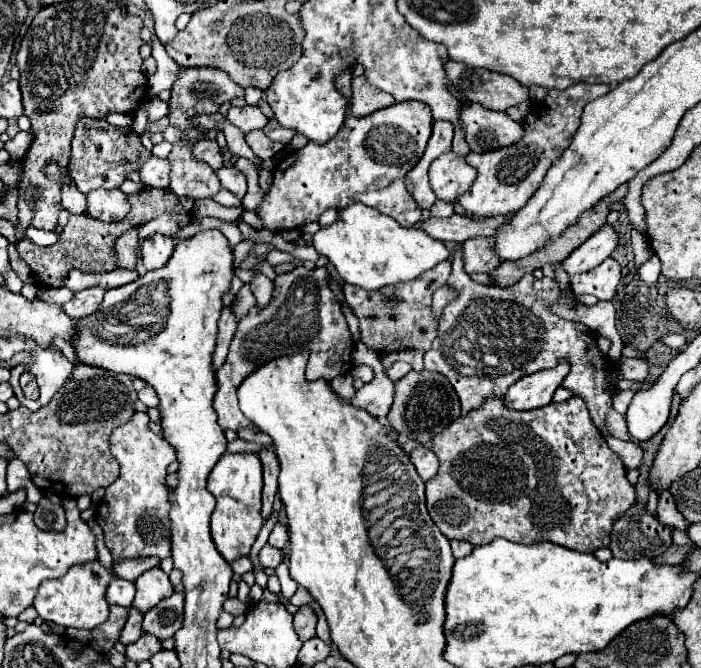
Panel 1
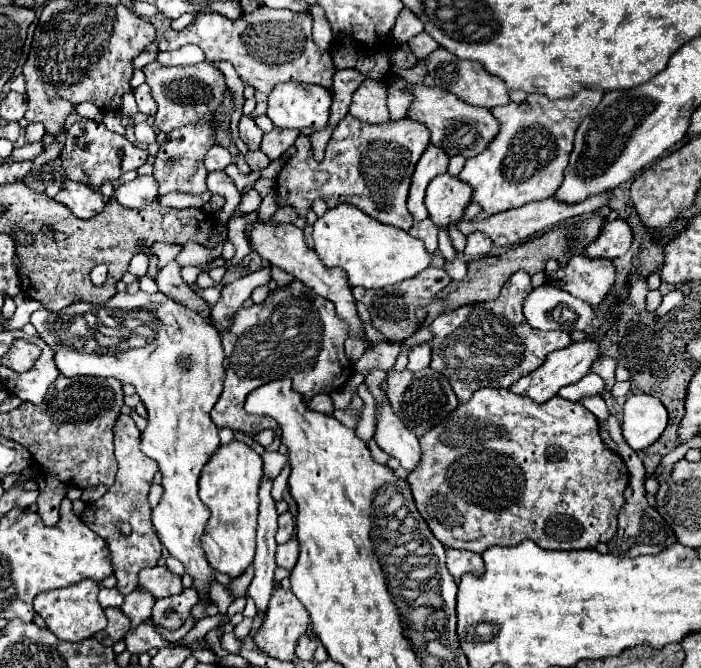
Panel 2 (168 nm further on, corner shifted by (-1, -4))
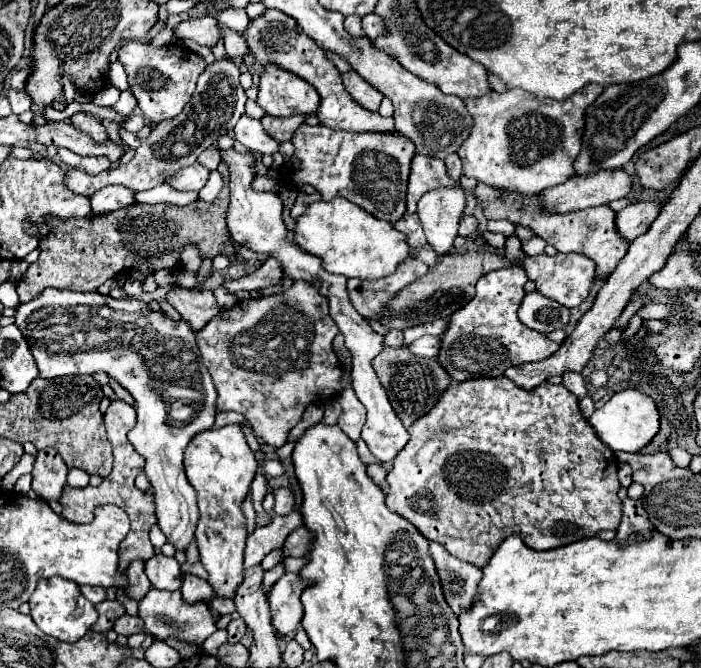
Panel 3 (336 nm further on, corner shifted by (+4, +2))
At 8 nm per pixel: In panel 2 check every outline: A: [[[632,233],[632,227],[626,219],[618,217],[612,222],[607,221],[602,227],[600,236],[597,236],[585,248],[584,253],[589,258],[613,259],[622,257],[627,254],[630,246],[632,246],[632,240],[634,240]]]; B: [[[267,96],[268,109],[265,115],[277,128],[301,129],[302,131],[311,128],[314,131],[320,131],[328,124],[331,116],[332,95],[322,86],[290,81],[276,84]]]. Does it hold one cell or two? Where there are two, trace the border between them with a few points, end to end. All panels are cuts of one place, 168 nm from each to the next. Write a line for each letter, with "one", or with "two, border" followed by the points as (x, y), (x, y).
A: one
B: one

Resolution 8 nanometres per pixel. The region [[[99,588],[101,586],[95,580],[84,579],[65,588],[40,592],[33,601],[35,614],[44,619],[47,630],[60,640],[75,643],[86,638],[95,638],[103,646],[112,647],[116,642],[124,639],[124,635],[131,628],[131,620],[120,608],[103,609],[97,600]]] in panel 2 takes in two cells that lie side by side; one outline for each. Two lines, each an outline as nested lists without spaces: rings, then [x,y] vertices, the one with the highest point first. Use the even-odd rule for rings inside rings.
[[[84,579],[77,584],[40,592],[34,597],[33,607],[46,622],[47,630],[65,642],[80,642],[93,638],[108,624],[105,609],[100,606],[97,596],[100,584],[92,579]]]
[[[116,607],[105,608],[105,616],[108,619],[107,626],[93,638],[103,646],[112,647],[124,639],[124,635],[131,628],[131,620],[122,609]]]

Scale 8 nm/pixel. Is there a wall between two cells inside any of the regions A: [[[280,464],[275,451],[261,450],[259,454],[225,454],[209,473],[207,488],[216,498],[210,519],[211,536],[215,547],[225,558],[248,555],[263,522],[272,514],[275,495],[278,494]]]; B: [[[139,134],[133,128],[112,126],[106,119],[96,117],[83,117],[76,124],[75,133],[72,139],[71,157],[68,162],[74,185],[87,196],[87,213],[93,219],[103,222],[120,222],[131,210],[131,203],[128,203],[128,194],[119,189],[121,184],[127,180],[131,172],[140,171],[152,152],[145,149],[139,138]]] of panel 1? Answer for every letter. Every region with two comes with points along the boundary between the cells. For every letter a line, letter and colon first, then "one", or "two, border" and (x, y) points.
A: two, border (258, 454), (263, 483), (260, 510), (264, 520)
B: two, border (118, 189), (98, 187), (85, 194)

